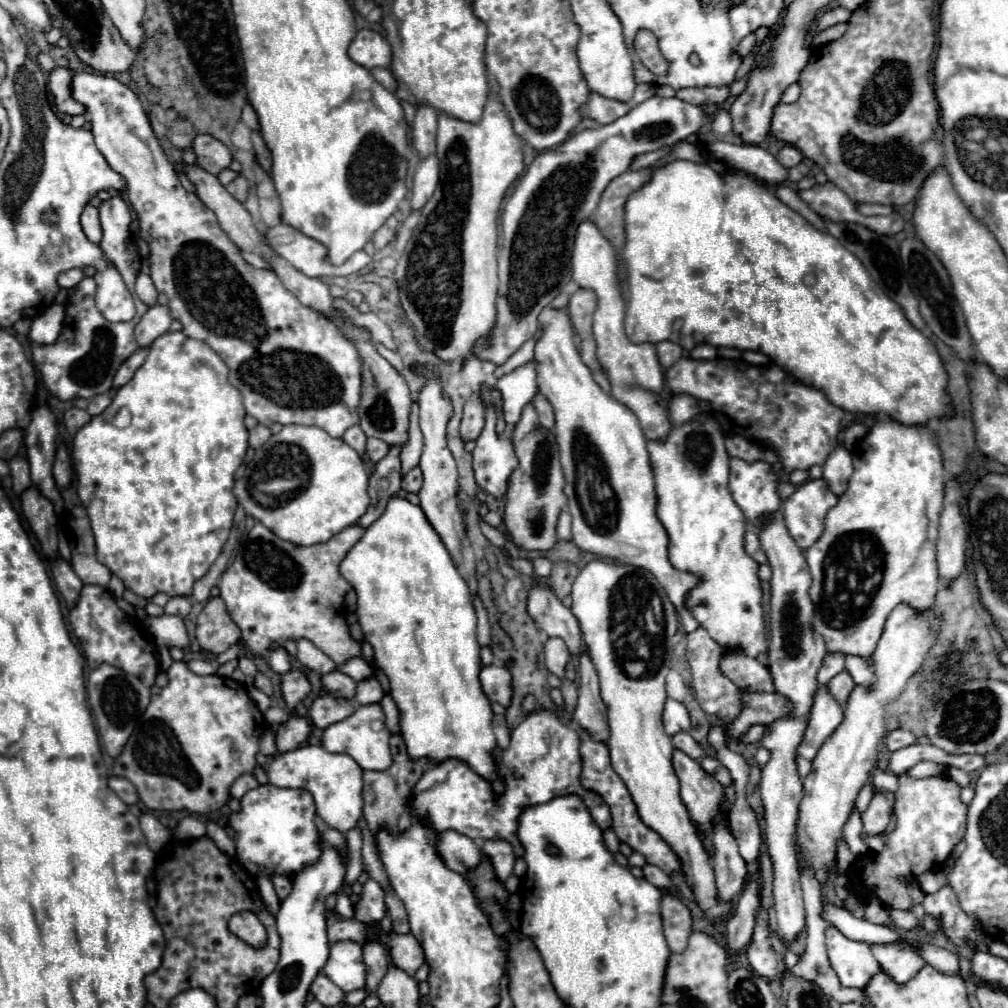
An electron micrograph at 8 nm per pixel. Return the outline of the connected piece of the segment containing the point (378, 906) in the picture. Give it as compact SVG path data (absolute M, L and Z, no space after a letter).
M368 878L364 882L364 892L360 898L360 904L356 906L356 920L360 922L378 922L386 916L386 892L384 888L374 880Z

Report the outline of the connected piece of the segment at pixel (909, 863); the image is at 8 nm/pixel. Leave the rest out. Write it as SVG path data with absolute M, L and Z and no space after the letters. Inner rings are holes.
M902 774L900 788L896 792L896 828L888 834L886 848L880 854L858 858L850 868L850 882L854 892L860 894L868 890L886 906L902 910L908 910L914 902L920 902L920 894L924 892L918 888L914 876L940 868L944 864L940 860L946 860L952 848L964 838L968 806L960 800L960 790L962 788L950 776L916 780ZM898 876L912 880L912 886L900 884Z

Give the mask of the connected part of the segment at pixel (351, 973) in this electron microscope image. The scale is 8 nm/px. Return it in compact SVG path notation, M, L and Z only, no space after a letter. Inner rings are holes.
M336 942L330 946L330 958L322 970L344 992L366 986L366 966L358 942Z

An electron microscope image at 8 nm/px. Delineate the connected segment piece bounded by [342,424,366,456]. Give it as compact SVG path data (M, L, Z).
M358 424L350 426L346 432L344 432L344 442L348 442L360 456L364 456L364 442L366 442L366 434L362 432L362 428Z

